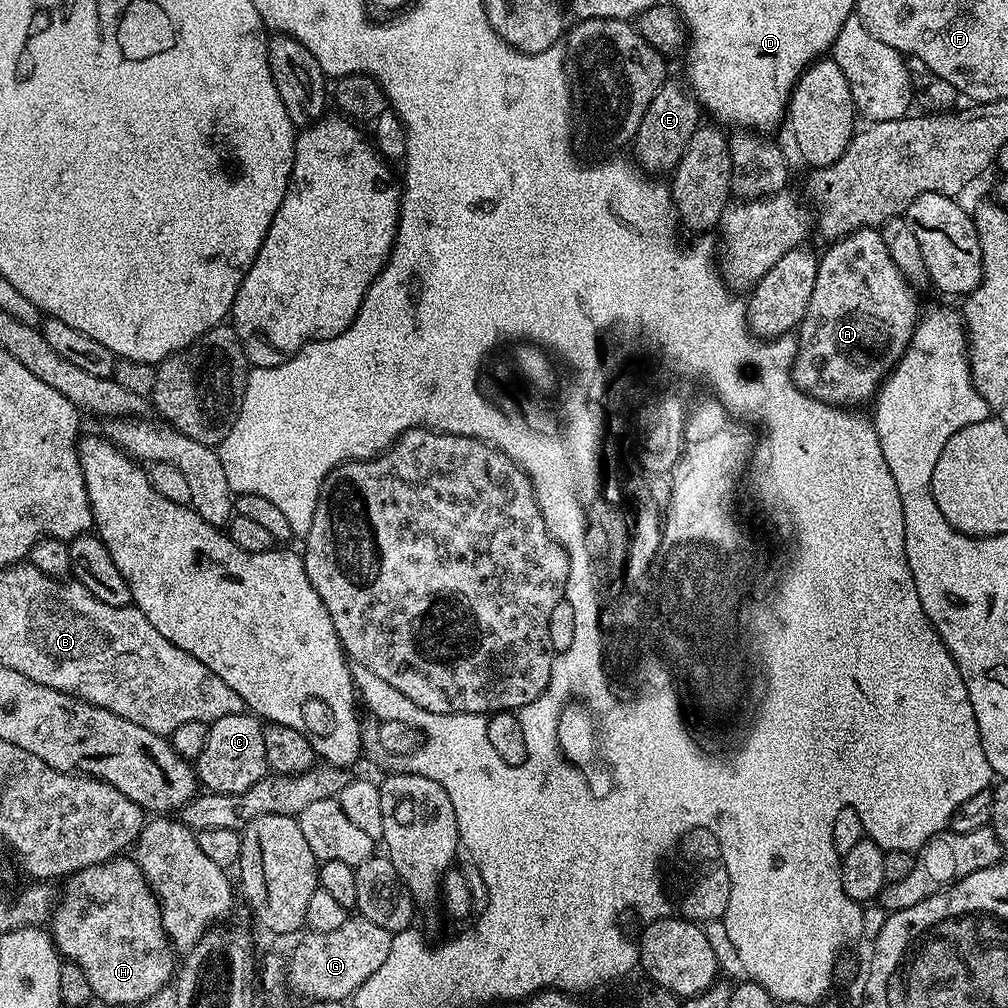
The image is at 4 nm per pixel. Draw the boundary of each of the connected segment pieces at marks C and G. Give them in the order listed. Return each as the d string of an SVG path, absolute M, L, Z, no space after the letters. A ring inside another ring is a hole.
M247 711L212 721L208 725L206 744L202 746L202 754L196 756L194 767L197 781L207 791L238 794L242 790L250 790L250 786L254 786L254 782L258 782L269 771L264 724Z
M349 918L338 926L338 930L329 932L305 931L299 937L292 957L287 957L286 984L293 988L305 1001L342 1000L347 1001L356 993L358 986L386 962L386 954L390 954L393 933L382 930L382 926L374 926L374 922L363 918Z

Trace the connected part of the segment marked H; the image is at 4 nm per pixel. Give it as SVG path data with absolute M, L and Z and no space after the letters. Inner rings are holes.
M121 854L111 860L104 861L103 864L94 864L89 868L83 868L77 872L73 872L63 881L62 891L58 896L56 911L52 913L50 921L50 933L56 951L63 957L67 963L77 964L82 966L83 973L86 974L86 979L90 981L90 990L93 997L97 1001L105 1000L108 1004L128 1004L134 1006L138 1002L142 1002L146 998L150 998L162 988L169 987L170 981L174 976L174 964L172 968L172 956L174 957L173 949L168 942L168 936L164 933L162 926L162 918L160 917L160 903L156 900L156 895L152 892L152 887L144 881L144 876L140 872L140 868L135 862L135 859L129 858L127 855Z

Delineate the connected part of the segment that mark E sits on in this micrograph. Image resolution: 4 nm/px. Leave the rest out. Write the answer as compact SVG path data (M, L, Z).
M664 83L658 94L654 94L654 102L646 106L646 114L642 114L642 122L636 131L634 160L649 174L660 174L656 172L668 174L675 170L690 138L702 123L702 109L696 103L695 96L686 91L683 83L680 83L681 85L672 83Z

